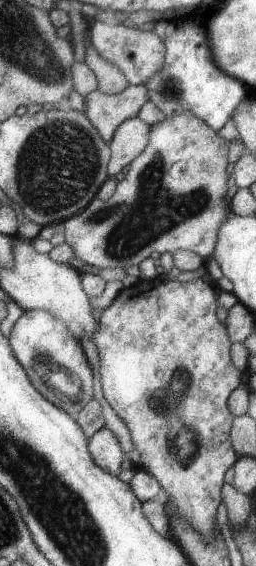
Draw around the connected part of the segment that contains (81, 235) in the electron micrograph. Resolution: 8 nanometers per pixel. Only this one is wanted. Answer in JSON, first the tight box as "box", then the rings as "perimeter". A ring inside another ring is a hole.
{"box":[60,112,233,270],"perimeter":[[[187,112],[166,116],[163,121],[154,123],[150,127],[148,146],[129,164],[131,168],[123,180],[116,185],[116,190],[113,192],[113,195],[107,201],[100,200],[98,196],[95,196],[94,200],[91,201],[86,208],[83,208],[77,215],[71,216],[60,224],[65,241],[73,248],[75,256],[95,268],[107,269],[119,267],[119,269],[126,270],[130,265],[139,265],[141,261],[150,257],[153,251],[158,251],[162,254],[165,252],[173,253],[177,250],[189,250],[207,259],[213,255],[218,243],[218,229],[233,216],[230,207],[231,200],[226,197],[227,189],[229,189],[229,177],[227,177],[227,173],[225,173],[225,171],[227,171],[227,165],[229,165],[229,163],[227,163],[227,140],[221,139],[221,137],[213,131],[213,128],[206,124],[206,121],[197,117],[196,114]]]}

